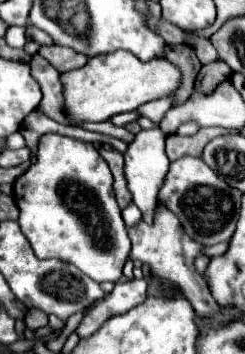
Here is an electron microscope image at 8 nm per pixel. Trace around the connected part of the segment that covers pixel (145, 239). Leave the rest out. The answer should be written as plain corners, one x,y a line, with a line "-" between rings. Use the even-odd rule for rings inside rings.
160,204
156,208
156,218
152,220
152,224
144,224
144,220
140,220
128,232
130,232
130,240
132,240
130,260
148,264
152,274
156,274
160,278
168,278
176,286
180,286
180,290
184,292
184,296
188,296
188,302
192,304
192,308
196,310
198,316
202,316
202,318
210,316
220,308
220,306
216,306
216,300
212,298
204,278
198,276
198,272
194,268
194,260
202,254
204,246
200,246
198,242
192,242
192,238
188,238
188,234
184,234
184,230
180,230
178,218
164,204

